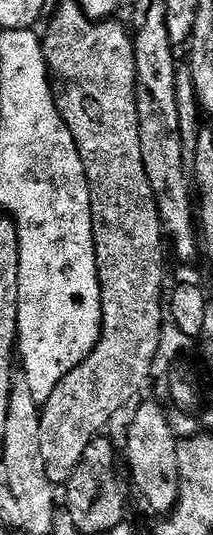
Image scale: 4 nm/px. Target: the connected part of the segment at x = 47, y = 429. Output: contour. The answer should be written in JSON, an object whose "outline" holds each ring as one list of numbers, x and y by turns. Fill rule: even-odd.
{"outline":[[82,60,82,64,86,64,86,88,82,88,82,92,70,92,70,100,66,100,63,116,70,116,67,124,74,124,70,133,86,167,98,277,101,287,105,289,106,322,102,325,102,336,92,354,88,354,88,358,84,358,84,362,80,362,72,374,64,374,60,386,52,390,52,398,41,405,40,451,44,453,48,478,56,486,66,485,84,450,88,450,88,442,95,440,107,427,112,414,129,400,135,399,137,392,153,378,166,313,164,288,168,250,162,219,154,201,152,186,148,182,144,158,140,154,140,124,134,124,138,116,138,103,130,100,130,88,126,88,126,92,118,92,118,88,114,88,114,80,110,80,106,64,94,64,94,60]]}

